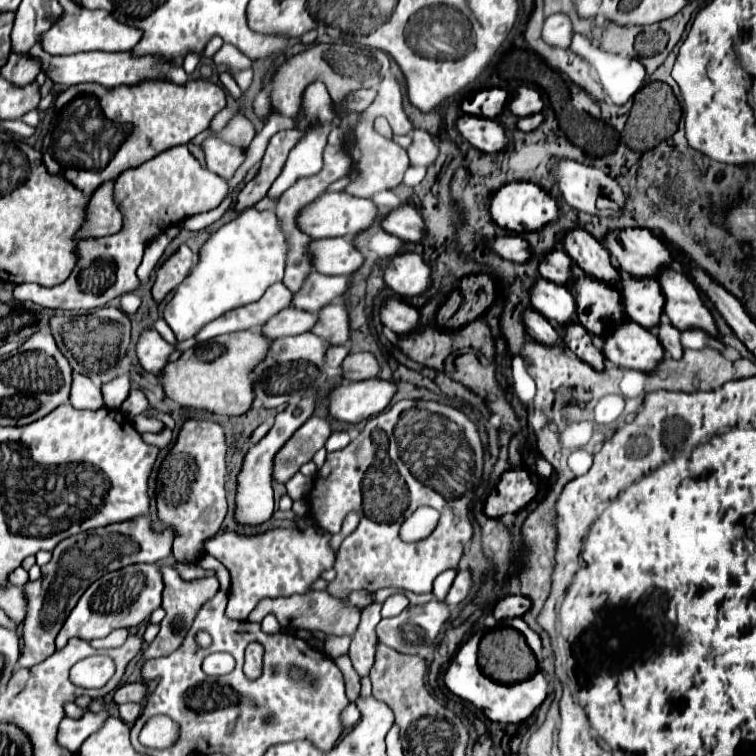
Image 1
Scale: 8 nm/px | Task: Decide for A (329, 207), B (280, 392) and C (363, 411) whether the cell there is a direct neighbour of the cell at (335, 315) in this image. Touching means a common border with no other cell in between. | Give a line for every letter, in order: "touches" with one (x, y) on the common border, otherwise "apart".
A: apart
B: touches (318, 336)
C: apart

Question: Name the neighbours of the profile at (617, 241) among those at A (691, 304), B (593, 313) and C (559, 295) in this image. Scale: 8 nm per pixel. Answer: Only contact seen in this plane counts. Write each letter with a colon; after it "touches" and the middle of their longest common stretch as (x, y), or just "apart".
A: touches (662, 267)
B: apart
C: apart

